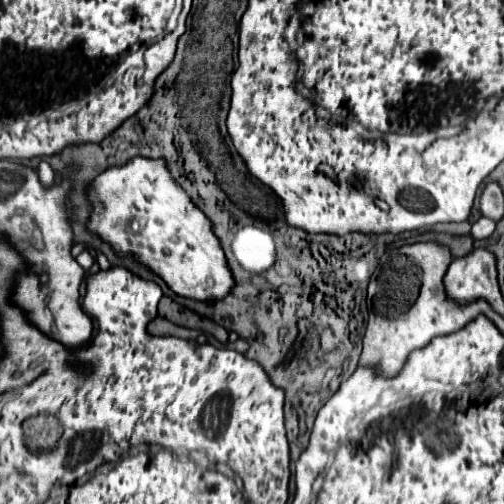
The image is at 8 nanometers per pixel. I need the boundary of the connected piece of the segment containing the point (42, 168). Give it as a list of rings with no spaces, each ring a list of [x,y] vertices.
[[[42,160],[37,170],[39,179],[44,186],[49,186],[55,182],[55,174],[46,161]]]

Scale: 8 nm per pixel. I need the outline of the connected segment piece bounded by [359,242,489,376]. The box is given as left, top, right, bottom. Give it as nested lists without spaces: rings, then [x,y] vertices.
[[[437,242],[405,244],[379,260],[367,286],[369,318],[359,364],[381,368],[385,376],[393,376],[401,370],[411,350],[427,346],[435,336],[457,332],[479,314],[487,316],[489,304],[485,300],[475,300],[471,304],[455,304],[453,300],[447,300],[443,276],[449,260],[449,248]]]

